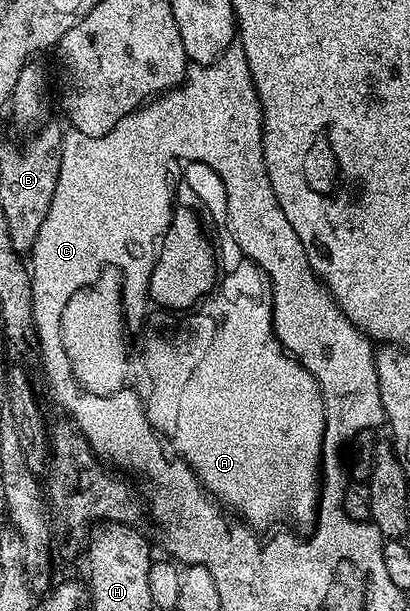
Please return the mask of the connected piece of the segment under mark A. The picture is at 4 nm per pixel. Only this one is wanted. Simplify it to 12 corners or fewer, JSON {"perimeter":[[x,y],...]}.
{"perimeter":[[237,268],[143,340],[149,416],[254,530],[312,525],[323,394]]}

